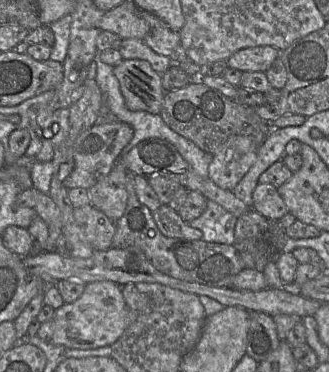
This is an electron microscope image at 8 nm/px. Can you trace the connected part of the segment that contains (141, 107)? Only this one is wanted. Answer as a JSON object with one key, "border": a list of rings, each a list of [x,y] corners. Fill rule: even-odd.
{"border":[[[128,59],[113,67],[125,104],[133,111],[160,114],[165,96],[161,74],[145,60]]]}

